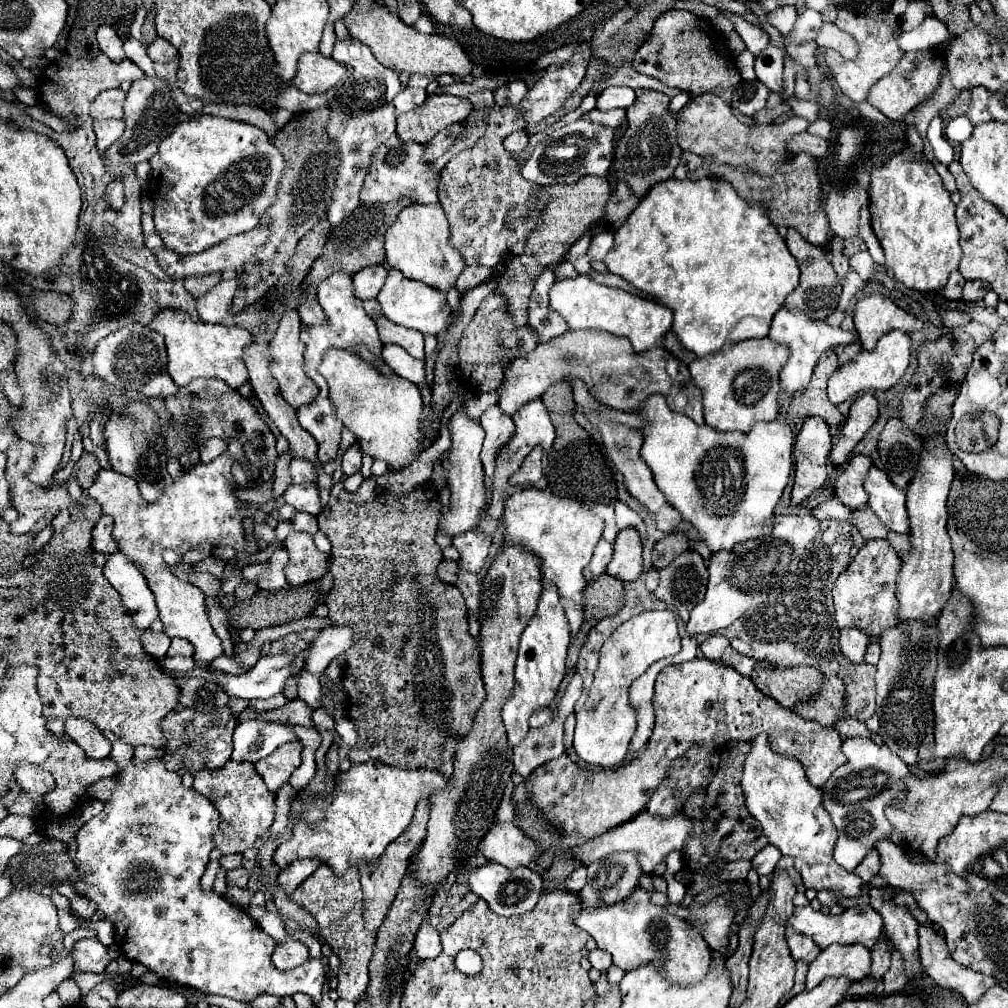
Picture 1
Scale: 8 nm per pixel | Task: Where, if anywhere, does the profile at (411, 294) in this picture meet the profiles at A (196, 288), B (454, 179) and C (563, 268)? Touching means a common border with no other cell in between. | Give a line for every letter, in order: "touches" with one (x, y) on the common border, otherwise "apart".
A: apart
B: apart
C: apart

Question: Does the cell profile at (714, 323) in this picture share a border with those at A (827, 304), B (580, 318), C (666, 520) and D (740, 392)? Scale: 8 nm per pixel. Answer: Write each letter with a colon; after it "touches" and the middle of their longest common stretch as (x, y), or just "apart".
A: touches (797, 266)
B: touches (667, 306)
C: apart
D: touches (730, 342)

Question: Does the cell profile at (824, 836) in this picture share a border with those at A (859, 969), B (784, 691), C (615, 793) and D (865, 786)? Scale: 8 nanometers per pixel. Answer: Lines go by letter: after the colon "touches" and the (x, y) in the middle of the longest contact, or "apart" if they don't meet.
A: apart
B: apart
C: touches (787, 756)
D: touches (836, 831)

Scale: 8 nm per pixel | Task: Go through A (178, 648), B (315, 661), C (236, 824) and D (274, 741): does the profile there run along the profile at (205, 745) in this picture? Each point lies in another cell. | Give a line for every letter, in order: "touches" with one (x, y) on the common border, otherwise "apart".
A: apart
B: apart
C: touches (212, 769)
D: touches (232, 739)

